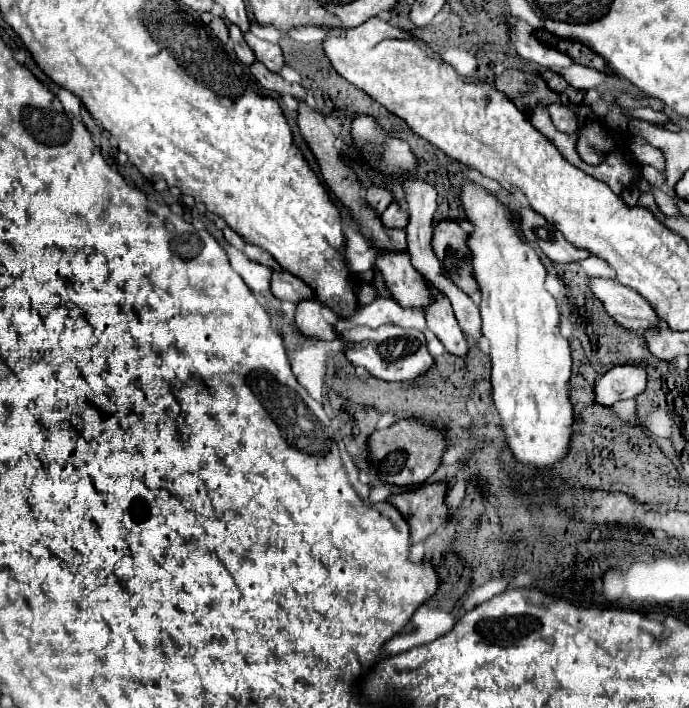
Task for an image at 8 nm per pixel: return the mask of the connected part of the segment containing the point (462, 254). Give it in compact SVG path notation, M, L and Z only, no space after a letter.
M440 221L434 227L432 245L436 257L440 259L444 275L450 277L468 295L478 291L466 249L466 231L456 221Z

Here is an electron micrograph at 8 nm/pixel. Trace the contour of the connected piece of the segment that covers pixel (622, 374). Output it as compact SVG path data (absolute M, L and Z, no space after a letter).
M618 365L604 373L594 383L596 403L602 407L610 407L616 401L632 399L640 395L646 387L646 371L634 365Z

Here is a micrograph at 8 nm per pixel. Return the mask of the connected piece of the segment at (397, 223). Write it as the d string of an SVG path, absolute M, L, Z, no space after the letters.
M396 201L390 203L390 207L380 215L380 219L382 219L382 225L390 229L404 229L408 225L408 213L404 213Z

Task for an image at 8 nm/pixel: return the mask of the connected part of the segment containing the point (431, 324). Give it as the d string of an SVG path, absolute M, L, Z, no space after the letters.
M434 289L434 295L436 295L436 303L432 303L424 311L428 329L442 341L442 345L446 347L448 353L452 353L456 357L466 357L468 341L458 325L458 319L452 313L450 301L446 301L446 297L442 297L442 293L436 289Z

